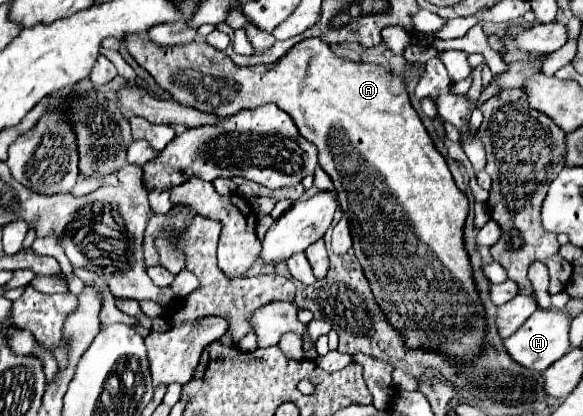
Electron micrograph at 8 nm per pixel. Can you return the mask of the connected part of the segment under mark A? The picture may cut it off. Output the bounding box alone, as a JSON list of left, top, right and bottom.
[123,34,487,364]

